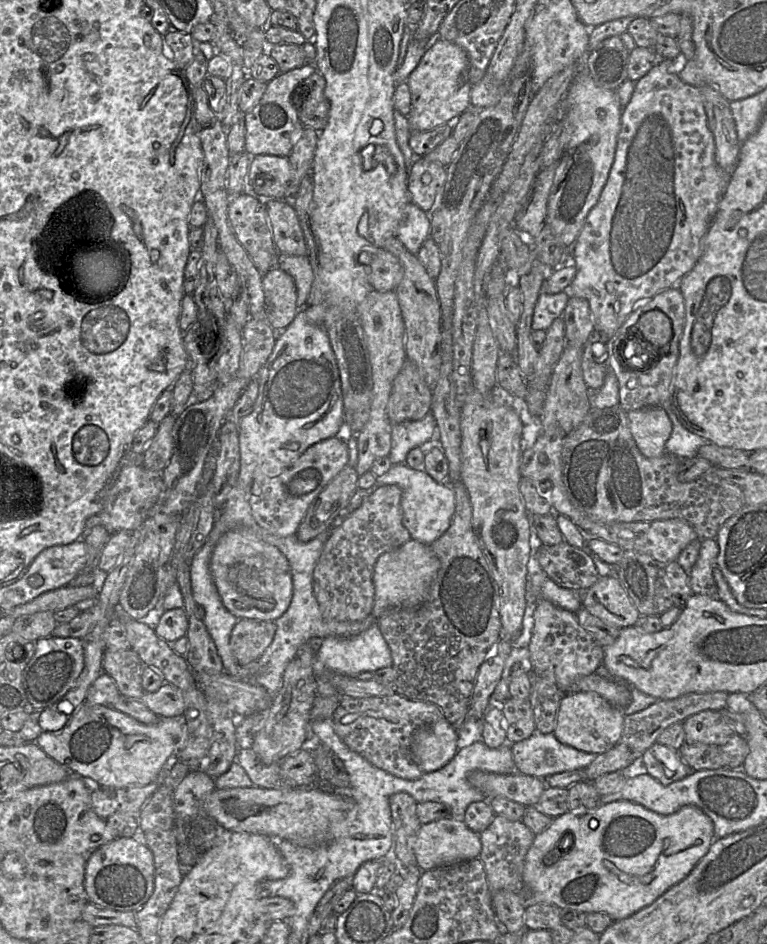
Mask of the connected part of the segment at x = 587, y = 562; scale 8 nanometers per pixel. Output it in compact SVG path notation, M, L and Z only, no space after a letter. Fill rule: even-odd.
M564 540L551 546L535 544L534 559L551 580L574 591L589 589L599 578L593 554Z

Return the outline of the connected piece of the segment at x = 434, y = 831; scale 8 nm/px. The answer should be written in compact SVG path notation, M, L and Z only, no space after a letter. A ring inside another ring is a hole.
M449 817L422 824L417 833L413 850L418 867L425 871L478 858L481 848L479 835L469 829L462 818Z

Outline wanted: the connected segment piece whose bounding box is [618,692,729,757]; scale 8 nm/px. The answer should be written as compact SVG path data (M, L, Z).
M726 692L689 693L671 700L658 700L648 708L625 716L623 731L618 743L625 744L636 754L641 755L656 743L657 737L671 725L683 722L687 718L705 710L720 711L726 708Z

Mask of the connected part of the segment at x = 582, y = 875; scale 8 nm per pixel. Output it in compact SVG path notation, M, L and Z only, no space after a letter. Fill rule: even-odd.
M628 800L600 804L592 810L567 811L534 836L525 858L520 892L526 891L526 905L543 902L560 909L607 913L613 921L624 919L652 904L682 881L714 840L712 820L692 805L683 806L670 815L658 814Z

